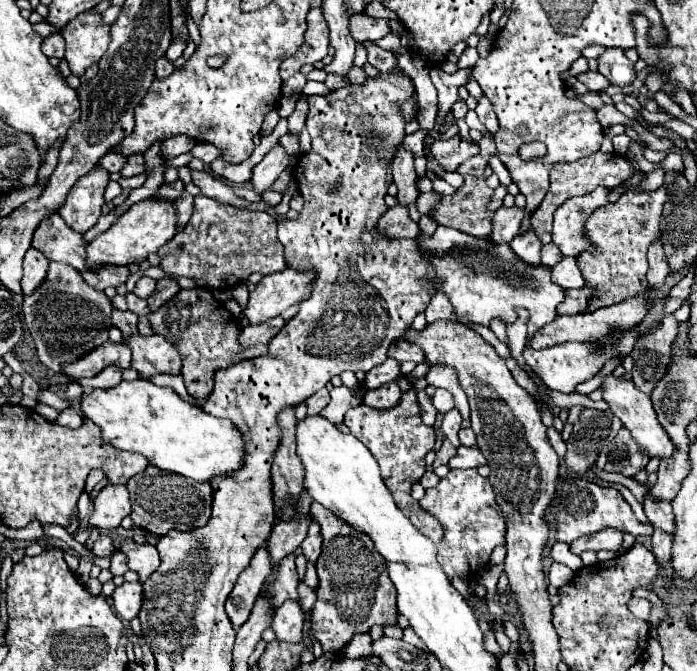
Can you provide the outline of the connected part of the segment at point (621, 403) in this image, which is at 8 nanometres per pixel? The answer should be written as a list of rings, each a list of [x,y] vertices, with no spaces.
[[[606,376],[602,386],[604,386],[604,400],[610,404],[610,410],[622,420],[622,424],[630,430],[632,440],[638,442],[640,450],[644,450],[648,454],[648,458],[658,458],[658,460],[672,458],[672,454],[676,452],[674,450],[676,446],[668,438],[666,430],[660,426],[660,422],[656,418],[656,412],[652,408],[650,396],[640,392],[630,380],[622,380],[622,378],[614,378],[614,376]]]

